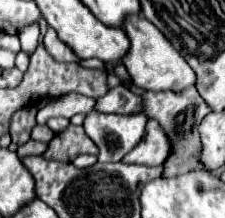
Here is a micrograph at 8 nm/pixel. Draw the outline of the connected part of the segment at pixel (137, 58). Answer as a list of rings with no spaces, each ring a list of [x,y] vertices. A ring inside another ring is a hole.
[[[130,16],[126,20],[124,32],[128,34],[132,46],[130,52],[126,54],[126,58],[122,60],[122,64],[126,66],[128,74],[132,76],[132,82],[142,88],[142,90],[170,90],[170,92],[182,92],[186,90],[186,86],[194,86],[196,82],[196,74],[194,70],[186,64],[186,60],[178,54],[178,50],[174,50],[174,46],[170,46],[170,42],[164,38],[164,34],[160,34],[144,16]]]

